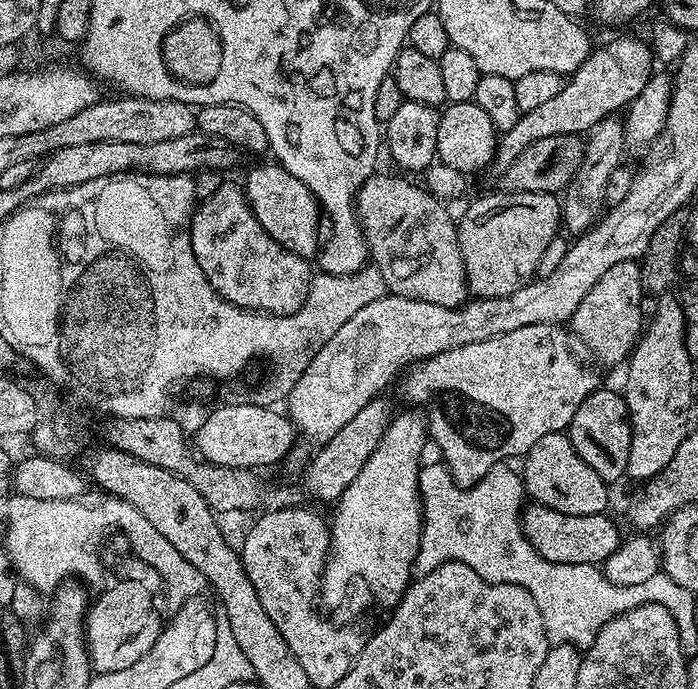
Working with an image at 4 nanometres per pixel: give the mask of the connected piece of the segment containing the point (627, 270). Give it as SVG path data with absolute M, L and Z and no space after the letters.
M635 260L618 262L618 266L610 266L610 270L606 270L606 274L598 278L598 282L594 282L590 294L586 294L586 298L582 298L578 305L578 310L574 310L570 321L571 335L581 336L588 343L597 365L623 365L636 348L646 326L644 299L646 293L642 286L639 263Z

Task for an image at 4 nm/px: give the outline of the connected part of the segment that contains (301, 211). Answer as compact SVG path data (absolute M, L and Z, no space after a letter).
M275 162L260 164L249 170L248 177L242 180L242 187L254 218L262 222L262 230L266 230L274 242L305 258L317 255L322 244L322 209L314 194L306 190L306 186L302 186L294 174Z

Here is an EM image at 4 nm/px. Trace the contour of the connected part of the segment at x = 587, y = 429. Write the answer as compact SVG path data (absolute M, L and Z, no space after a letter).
M604 386L597 387L595 392L588 395L586 402L578 406L566 431L582 462L591 466L598 473L598 478L609 482L625 479L626 462L630 462L632 445L632 418L628 415L628 407L619 391L611 392Z

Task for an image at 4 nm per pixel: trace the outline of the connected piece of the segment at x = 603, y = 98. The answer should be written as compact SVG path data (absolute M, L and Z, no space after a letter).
M620 36L617 40L610 41L605 48L597 47L588 55L586 62L582 62L582 66L578 66L578 70L565 79L564 89L556 97L547 100L543 106L538 106L535 110L521 112L518 122L514 122L514 127L502 133L496 146L495 167L503 170L510 166L510 162L514 162L514 158L518 158L518 154L522 154L526 146L538 142L538 138L587 134L598 121L627 109L628 103L638 98L638 94L642 94L642 90L646 87L646 82L650 82L654 74L652 64L654 65L652 49L647 39L641 37L639 40L636 36Z

